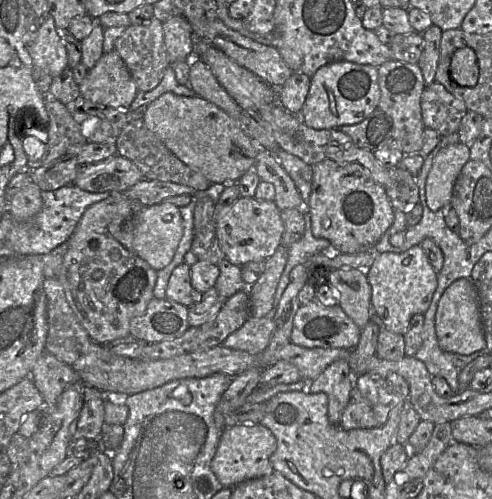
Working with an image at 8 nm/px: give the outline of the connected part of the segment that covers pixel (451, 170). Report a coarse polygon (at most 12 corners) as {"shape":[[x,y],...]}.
{"shape":[[462,142],[433,159],[426,201],[436,212],[451,206],[454,184],[470,160]]}

